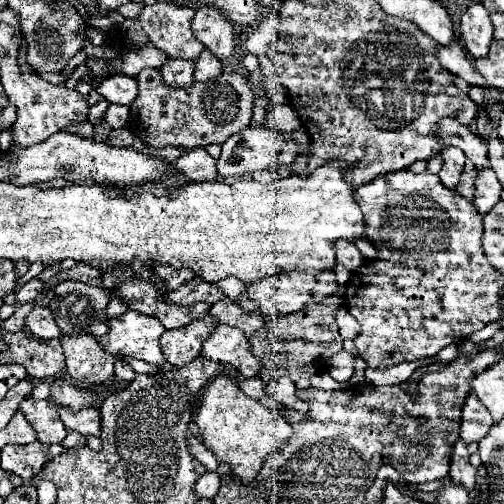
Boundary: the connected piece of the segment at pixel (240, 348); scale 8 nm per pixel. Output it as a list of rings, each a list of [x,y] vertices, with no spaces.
[[[218,324],[210,338],[202,344],[202,356],[214,362],[232,364],[244,378],[254,378],[260,372],[260,362],[250,352],[244,332],[226,324]]]

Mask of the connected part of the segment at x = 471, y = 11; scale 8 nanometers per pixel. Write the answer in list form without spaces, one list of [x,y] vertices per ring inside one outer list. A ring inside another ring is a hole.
[[[474,2],[462,14],[460,30],[462,30],[462,38],[464,38],[464,44],[466,44],[466,50],[470,52],[470,56],[474,60],[486,58],[490,42],[492,42],[494,26],[492,26],[492,22],[488,18],[486,8],[482,8],[480,2]]]

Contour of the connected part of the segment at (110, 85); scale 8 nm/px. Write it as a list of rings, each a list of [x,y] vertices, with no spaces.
[[[126,74],[106,76],[98,84],[96,90],[98,90],[98,94],[102,94],[102,98],[108,104],[120,104],[120,106],[130,106],[134,102],[134,98],[138,96],[136,78],[126,76]]]

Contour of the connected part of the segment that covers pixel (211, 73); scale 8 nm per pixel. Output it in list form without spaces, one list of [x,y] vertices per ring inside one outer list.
[[[202,50],[200,58],[196,60],[196,70],[194,70],[194,80],[196,82],[206,82],[218,76],[218,72],[222,72],[222,62],[218,58],[212,56],[212,52]]]

